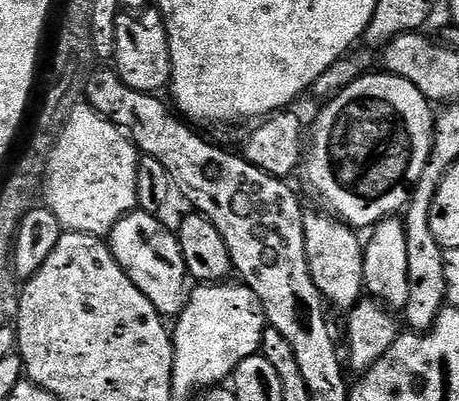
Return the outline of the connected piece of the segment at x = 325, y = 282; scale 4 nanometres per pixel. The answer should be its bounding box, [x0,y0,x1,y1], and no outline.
[305,210,365,309]

